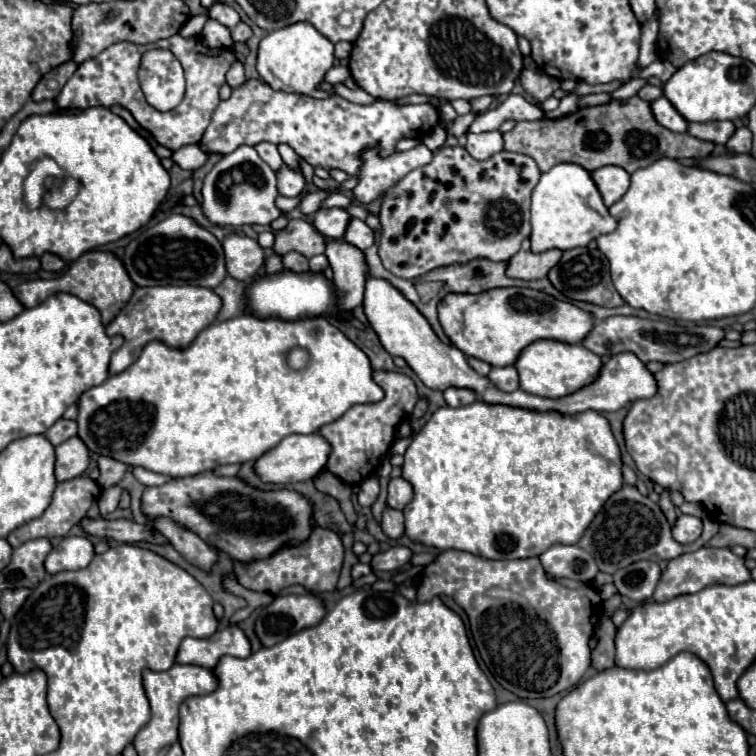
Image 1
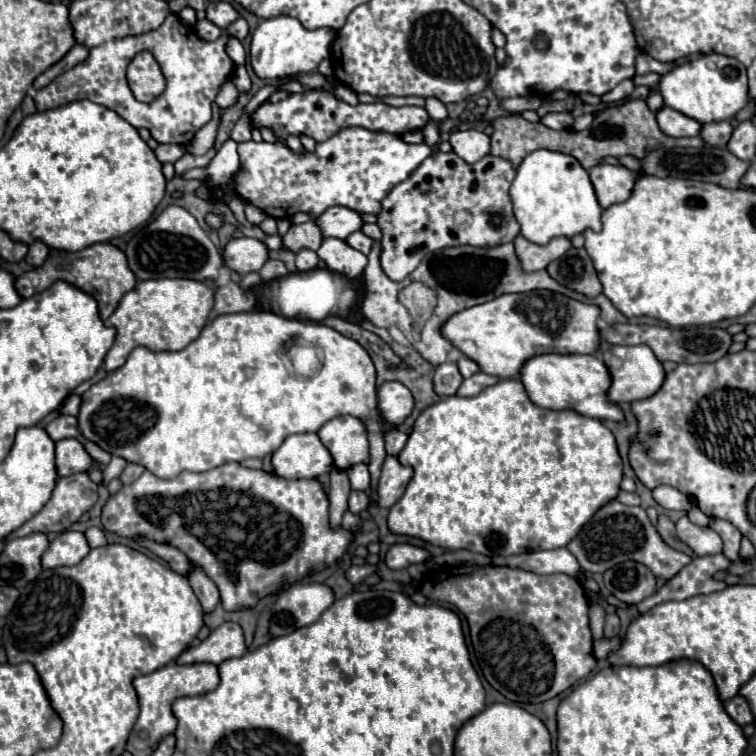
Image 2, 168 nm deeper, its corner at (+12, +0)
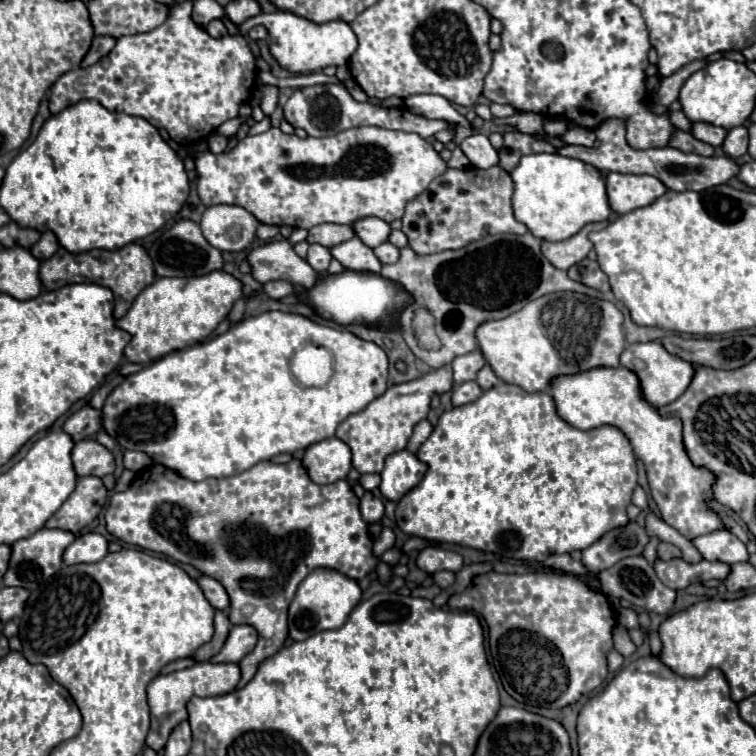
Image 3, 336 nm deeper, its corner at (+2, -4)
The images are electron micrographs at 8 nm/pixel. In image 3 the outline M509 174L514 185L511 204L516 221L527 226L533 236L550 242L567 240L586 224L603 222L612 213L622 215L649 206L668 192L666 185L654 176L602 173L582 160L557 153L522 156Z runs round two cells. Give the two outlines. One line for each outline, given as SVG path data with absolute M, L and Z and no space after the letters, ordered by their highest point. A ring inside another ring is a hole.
M532 153L522 156L510 171L514 191L511 197L513 213L517 222L528 227L529 232L542 241L558 242L574 236L586 224L603 222L612 215L608 202L605 173L599 172L582 160L575 160L557 153Z
M609 172L605 173L605 183L610 209L617 215L649 206L668 192L661 180L646 174Z

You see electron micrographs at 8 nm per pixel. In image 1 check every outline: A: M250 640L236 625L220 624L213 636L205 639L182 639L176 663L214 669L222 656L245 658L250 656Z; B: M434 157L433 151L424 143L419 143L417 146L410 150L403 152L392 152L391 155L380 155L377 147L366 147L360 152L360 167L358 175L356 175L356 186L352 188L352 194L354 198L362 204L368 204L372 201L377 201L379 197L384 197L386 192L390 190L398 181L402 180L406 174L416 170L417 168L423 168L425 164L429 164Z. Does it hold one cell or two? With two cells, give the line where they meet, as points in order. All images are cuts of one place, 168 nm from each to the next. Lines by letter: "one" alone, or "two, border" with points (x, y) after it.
A: one
B: one

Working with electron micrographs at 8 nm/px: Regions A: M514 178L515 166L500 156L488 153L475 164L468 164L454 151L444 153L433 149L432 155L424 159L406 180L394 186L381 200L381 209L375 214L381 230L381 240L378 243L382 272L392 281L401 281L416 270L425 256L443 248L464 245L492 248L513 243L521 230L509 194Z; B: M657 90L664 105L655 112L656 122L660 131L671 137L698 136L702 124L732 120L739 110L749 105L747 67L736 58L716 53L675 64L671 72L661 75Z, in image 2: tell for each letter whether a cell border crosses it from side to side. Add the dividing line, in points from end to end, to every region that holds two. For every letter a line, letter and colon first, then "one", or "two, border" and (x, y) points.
A: one
B: two, border (664, 105), (692, 117), (701, 124)

